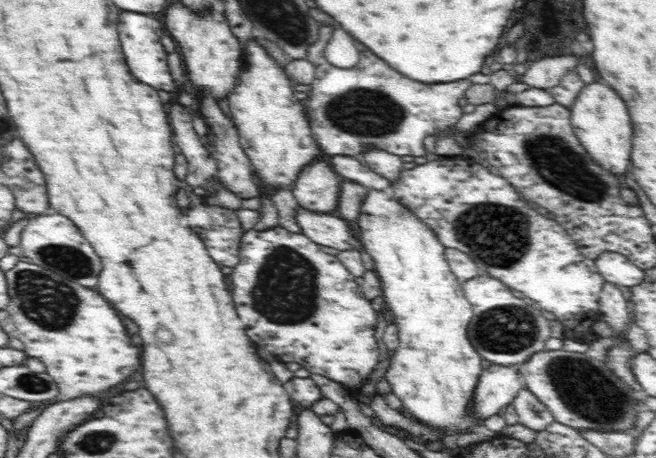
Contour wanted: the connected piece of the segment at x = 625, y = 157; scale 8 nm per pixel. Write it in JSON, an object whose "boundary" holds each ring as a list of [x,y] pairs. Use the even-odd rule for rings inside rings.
{"boundary":[[[592,82],[580,90],[574,104],[569,106],[569,111],[574,134],[590,153],[590,157],[603,170],[616,176],[624,174],[630,164],[632,150],[632,122],[624,100],[610,86]]]}

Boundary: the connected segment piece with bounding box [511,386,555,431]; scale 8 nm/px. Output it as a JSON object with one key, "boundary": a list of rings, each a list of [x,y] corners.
{"boundary":[[[526,386],[520,390],[511,402],[519,416],[519,425],[536,431],[542,431],[555,421],[550,409],[530,392]]]}

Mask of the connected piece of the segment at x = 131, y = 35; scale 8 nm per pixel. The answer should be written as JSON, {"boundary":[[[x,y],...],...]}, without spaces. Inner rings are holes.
{"boundary":[[[121,11],[120,20],[118,20],[118,30],[120,30],[120,42],[126,54],[126,60],[132,74],[144,82],[150,84],[156,90],[166,90],[166,92],[175,94],[174,80],[170,73],[167,63],[167,52],[160,43],[160,38],[166,34],[164,26],[148,14],[138,14],[138,12]]]}

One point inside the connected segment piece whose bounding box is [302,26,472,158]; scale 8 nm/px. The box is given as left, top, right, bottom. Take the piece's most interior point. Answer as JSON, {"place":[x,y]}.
{"place":[352,111]}

